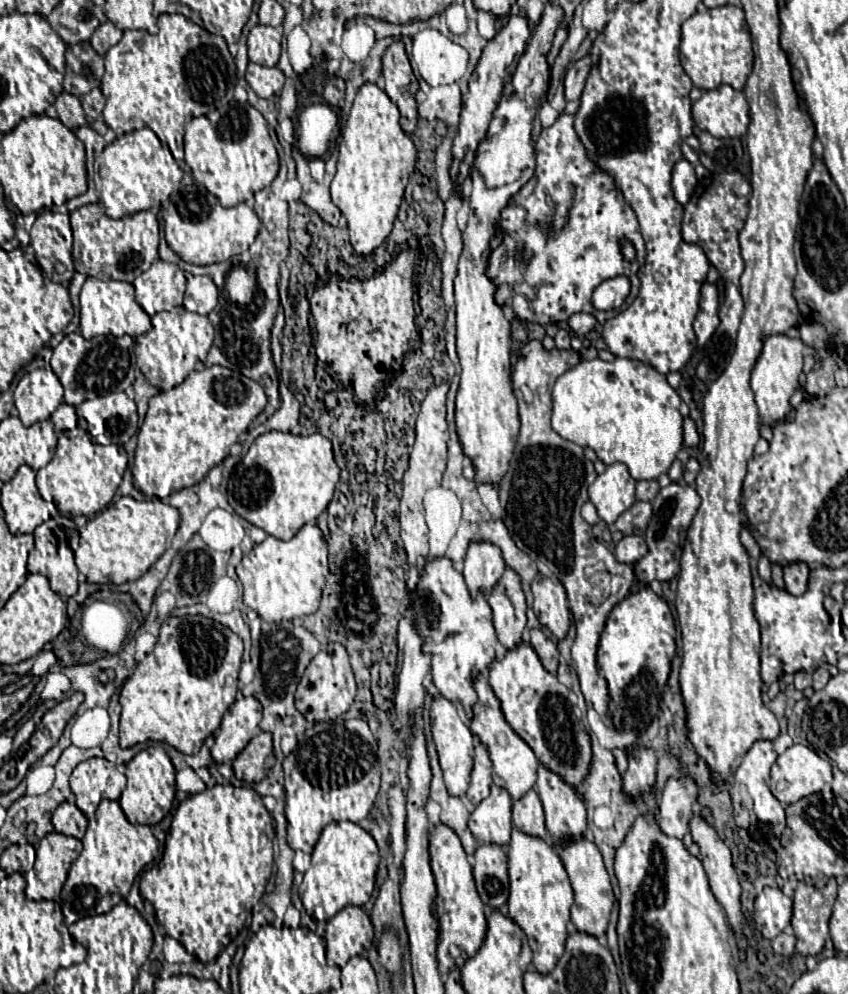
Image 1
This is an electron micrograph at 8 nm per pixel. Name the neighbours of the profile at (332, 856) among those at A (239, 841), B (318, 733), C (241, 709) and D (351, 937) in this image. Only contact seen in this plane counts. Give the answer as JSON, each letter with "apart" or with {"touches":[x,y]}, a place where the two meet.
{"A":"apart","B":{"touches":[331,822]},"C":"apart","D":{"touches":[345,906]}}

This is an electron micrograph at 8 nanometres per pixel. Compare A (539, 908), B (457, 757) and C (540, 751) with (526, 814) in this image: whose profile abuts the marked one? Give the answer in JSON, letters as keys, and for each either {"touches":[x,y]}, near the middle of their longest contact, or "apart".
{"A":{"touches":[528,833]},"B":"apart","C":"apart"}

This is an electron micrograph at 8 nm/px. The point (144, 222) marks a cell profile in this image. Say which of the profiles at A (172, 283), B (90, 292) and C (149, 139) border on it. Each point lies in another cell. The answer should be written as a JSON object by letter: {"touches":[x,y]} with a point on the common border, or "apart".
{"A":{"touches":[144,271]},"B":{"touches":[109,280]},"C":{"touches":[126,215]}}

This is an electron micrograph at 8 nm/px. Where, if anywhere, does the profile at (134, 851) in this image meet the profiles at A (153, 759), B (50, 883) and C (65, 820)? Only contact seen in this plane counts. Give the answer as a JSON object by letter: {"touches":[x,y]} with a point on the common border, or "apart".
{"A":{"touches":[129,820]},"B":{"touches":[69,868]},"C":{"touches":[86,829]}}

